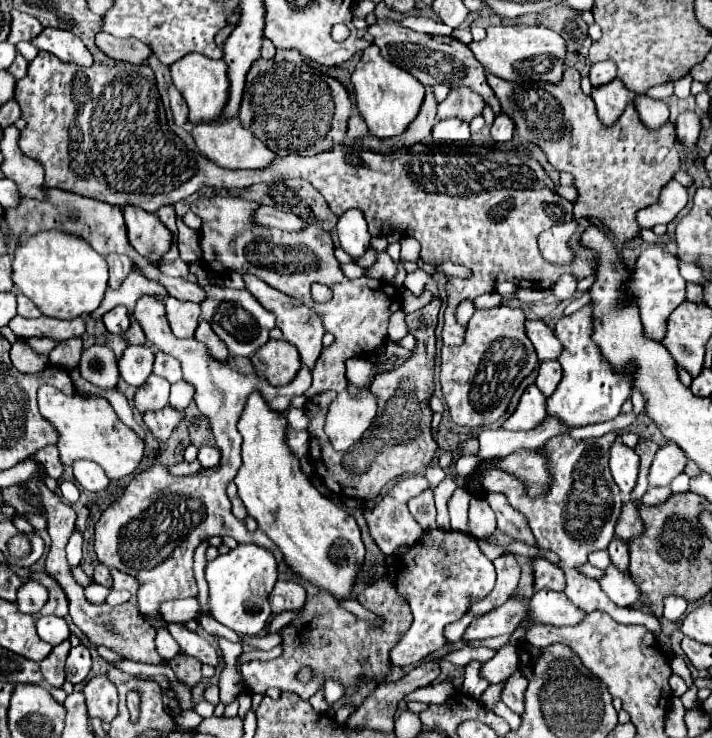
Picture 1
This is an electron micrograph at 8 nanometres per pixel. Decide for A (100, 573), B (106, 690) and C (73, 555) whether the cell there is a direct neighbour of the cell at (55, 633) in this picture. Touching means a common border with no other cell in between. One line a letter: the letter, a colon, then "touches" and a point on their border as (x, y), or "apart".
A: apart
B: apart
C: apart

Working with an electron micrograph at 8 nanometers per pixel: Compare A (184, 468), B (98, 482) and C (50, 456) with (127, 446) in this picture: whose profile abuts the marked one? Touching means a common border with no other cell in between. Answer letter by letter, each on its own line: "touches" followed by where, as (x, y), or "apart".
A: apart
B: touches (96, 463)
C: touches (58, 455)

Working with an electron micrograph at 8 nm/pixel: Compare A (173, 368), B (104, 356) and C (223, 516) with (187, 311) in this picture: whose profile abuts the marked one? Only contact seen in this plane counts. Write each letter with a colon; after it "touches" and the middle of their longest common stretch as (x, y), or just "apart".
A: apart
B: apart
C: touches (170, 326)

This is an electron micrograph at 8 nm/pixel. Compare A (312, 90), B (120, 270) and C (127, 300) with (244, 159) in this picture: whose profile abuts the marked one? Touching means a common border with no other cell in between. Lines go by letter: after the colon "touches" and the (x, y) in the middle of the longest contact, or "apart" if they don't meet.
A: touches (256, 136)
B: apart
C: apart

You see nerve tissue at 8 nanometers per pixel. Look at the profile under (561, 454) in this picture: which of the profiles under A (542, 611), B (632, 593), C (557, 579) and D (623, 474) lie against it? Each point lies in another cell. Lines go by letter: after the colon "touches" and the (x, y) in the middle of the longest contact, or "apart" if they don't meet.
A: touches (573, 603)
B: touches (612, 600)
C: touches (564, 577)
D: touches (610, 470)

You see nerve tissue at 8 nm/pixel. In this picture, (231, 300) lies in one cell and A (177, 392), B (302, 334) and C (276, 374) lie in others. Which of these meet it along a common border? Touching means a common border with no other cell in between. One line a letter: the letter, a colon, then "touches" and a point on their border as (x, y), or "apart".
A: apart
B: touches (262, 305)
C: touches (260, 347)

